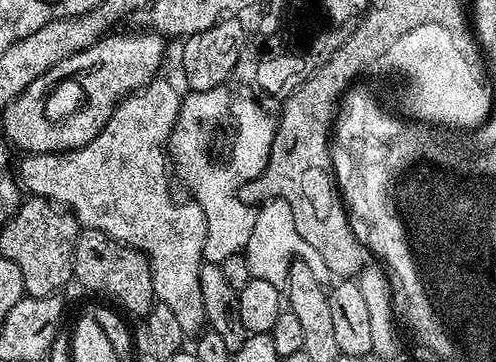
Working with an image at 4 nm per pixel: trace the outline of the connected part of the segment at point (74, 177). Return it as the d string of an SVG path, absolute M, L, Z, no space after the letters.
M156 80L150 82L148 86L143 86L140 90L134 90L133 93L124 97L123 101L115 107L112 114L106 115L103 131L94 138L88 137L86 144L74 148L64 149L62 152L53 154L27 154L24 162L17 166L17 181L28 195L36 198L46 198L55 203L60 208L66 208L74 214L75 219L79 221L80 227L88 230L100 230L105 232L113 240L124 242L126 246L133 246L143 251L151 259L151 271L153 272L153 286L155 288L155 297L162 305L167 306L175 314L176 319L181 324L181 332L184 336L195 336L207 326L207 316L205 314L205 299L201 294L201 268L205 264L205 247L207 245L207 217L205 212L199 207L198 202L188 200L188 202L178 202L171 195L172 175L169 173L169 153L168 142L170 134L175 126L179 116L179 107L181 103L181 94L174 90L167 82Z

